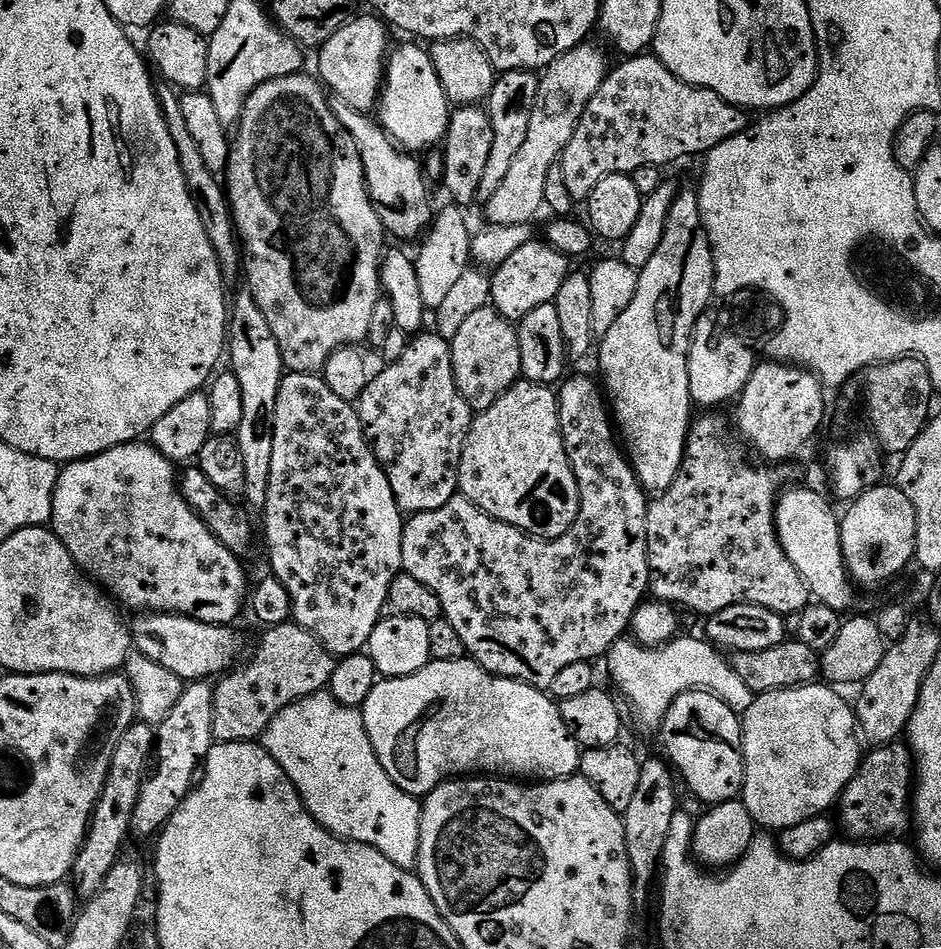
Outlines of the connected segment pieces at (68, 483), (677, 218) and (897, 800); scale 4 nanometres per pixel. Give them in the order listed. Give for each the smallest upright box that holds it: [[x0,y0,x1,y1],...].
[[50,442,250,626],[598,191,716,494],[839,742,914,842]]

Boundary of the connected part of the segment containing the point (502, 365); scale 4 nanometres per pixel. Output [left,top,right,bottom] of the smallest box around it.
[452,306,521,413]

